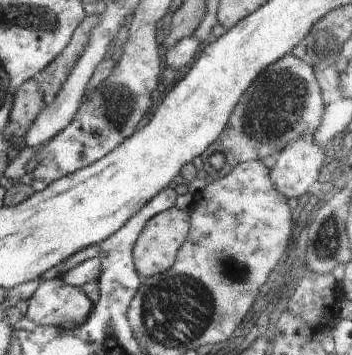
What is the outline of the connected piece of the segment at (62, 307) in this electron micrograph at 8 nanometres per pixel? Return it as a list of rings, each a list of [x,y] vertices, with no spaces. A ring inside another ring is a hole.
[[[61,277],[50,281],[44,278],[34,295],[28,299],[26,317],[39,326],[52,326],[59,327],[61,330],[69,330],[84,325],[93,307],[93,303],[81,288],[65,284]]]

